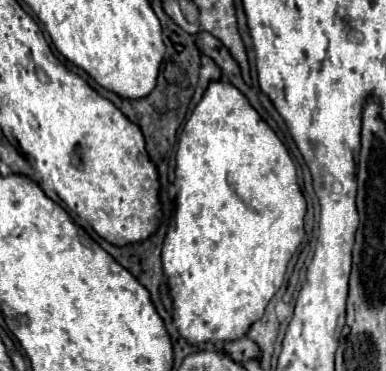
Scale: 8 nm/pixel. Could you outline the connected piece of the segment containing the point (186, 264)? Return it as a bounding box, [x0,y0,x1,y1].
[162,80,306,346]

